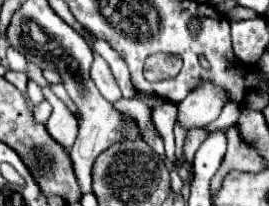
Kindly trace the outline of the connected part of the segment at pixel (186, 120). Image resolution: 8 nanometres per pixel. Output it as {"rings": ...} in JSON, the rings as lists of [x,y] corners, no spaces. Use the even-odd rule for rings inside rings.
{"rings":[[[206,81],[202,87],[196,87],[180,105],[178,105],[178,121],[186,129],[204,127],[218,119],[222,107],[226,105],[222,87],[214,87],[214,83]],[[206,97],[206,99],[202,99]]]}

